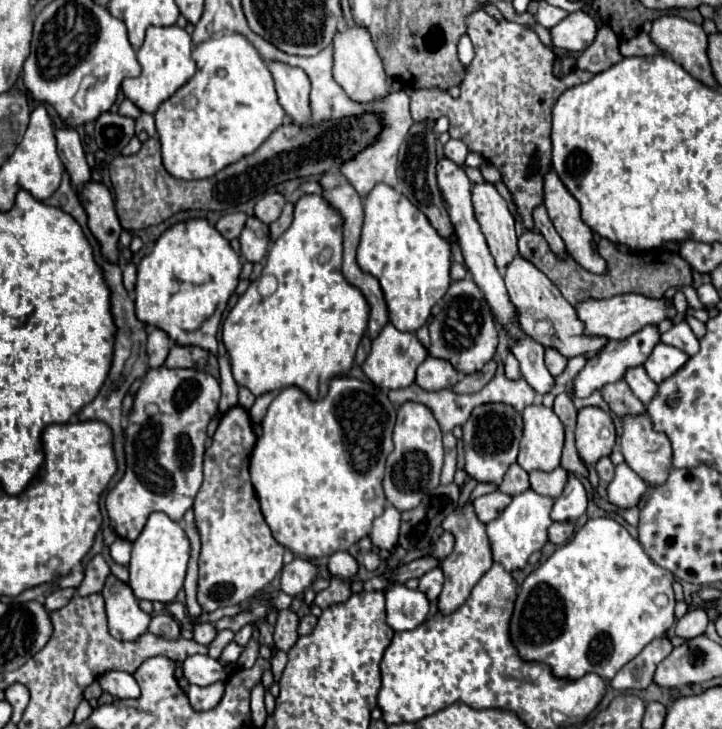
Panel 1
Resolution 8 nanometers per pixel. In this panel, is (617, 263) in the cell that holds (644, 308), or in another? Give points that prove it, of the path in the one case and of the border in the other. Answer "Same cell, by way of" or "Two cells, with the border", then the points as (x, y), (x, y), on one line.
Two cells, with the border (576, 308), (580, 306), (580, 303), (588, 302), (590, 299), (609, 299), (626, 293), (637, 293), (649, 298), (664, 296)

